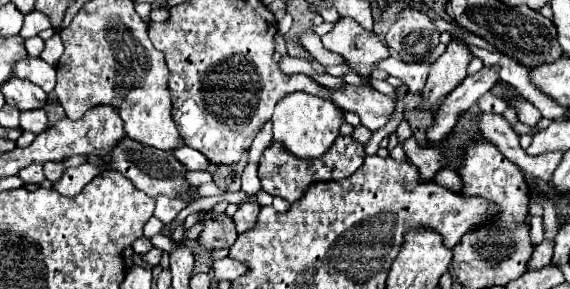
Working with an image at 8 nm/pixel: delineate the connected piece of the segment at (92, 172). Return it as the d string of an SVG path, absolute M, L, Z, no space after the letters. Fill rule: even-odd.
M82 164L78 168L68 168L60 182L54 182L54 190L58 190L62 196L76 196L84 190L84 184L88 184L92 178L100 174L100 168L94 164Z

